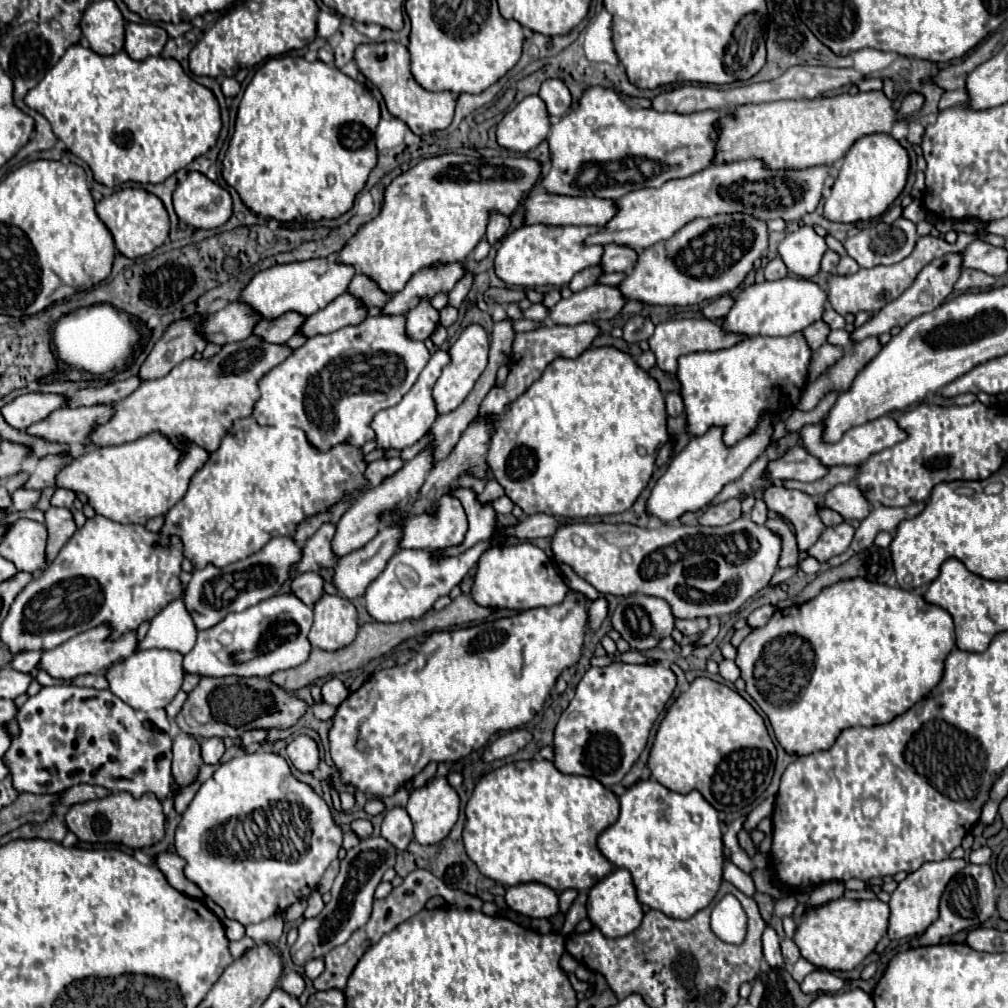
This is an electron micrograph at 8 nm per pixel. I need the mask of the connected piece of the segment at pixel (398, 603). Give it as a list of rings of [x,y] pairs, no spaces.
[[[492,539],[480,541],[474,547],[468,547],[466,551],[458,555],[436,555],[432,551],[396,551],[388,563],[386,569],[368,585],[364,599],[366,599],[366,611],[374,621],[380,623],[396,623],[404,619],[418,619],[428,609],[432,609],[434,601],[442,595],[448,595],[452,587],[456,587],[464,575],[478,563],[480,555],[490,549]]]

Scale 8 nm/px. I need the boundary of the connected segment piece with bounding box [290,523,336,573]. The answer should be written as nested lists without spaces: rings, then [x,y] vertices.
[[[324,523],[310,539],[302,545],[302,559],[290,567],[290,571],[318,571],[320,567],[334,567],[336,559],[330,551],[330,539],[334,537],[334,525]]]

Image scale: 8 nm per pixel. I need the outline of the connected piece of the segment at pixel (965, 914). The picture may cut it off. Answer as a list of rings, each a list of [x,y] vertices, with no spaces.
[[[968,863],[946,887],[942,899],[940,899],[940,919],[934,921],[924,935],[918,937],[920,945],[938,945],[942,937],[956,935],[964,929],[980,927],[996,909],[996,895],[994,895],[994,875],[988,865],[972,865]]]

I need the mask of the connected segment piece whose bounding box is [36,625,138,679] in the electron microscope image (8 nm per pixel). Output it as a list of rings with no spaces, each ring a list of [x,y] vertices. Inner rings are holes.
[[[106,625],[94,627],[86,633],[80,633],[72,639],[68,639],[66,643],[62,643],[50,651],[44,651],[36,667],[44,669],[54,679],[72,679],[72,677],[86,675],[86,673],[104,673],[104,669],[108,669],[116,661],[130,657],[138,647],[136,633],[126,633],[116,641],[108,641],[108,635],[110,635],[110,629]]]

